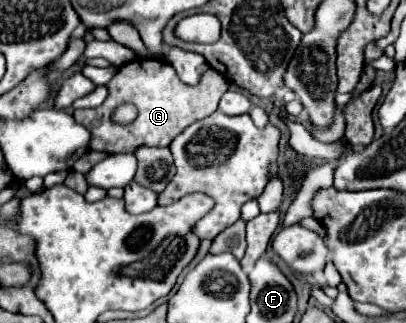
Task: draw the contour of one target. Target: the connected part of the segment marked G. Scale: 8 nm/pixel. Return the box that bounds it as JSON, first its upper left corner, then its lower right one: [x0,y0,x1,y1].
[74,58,228,154]

